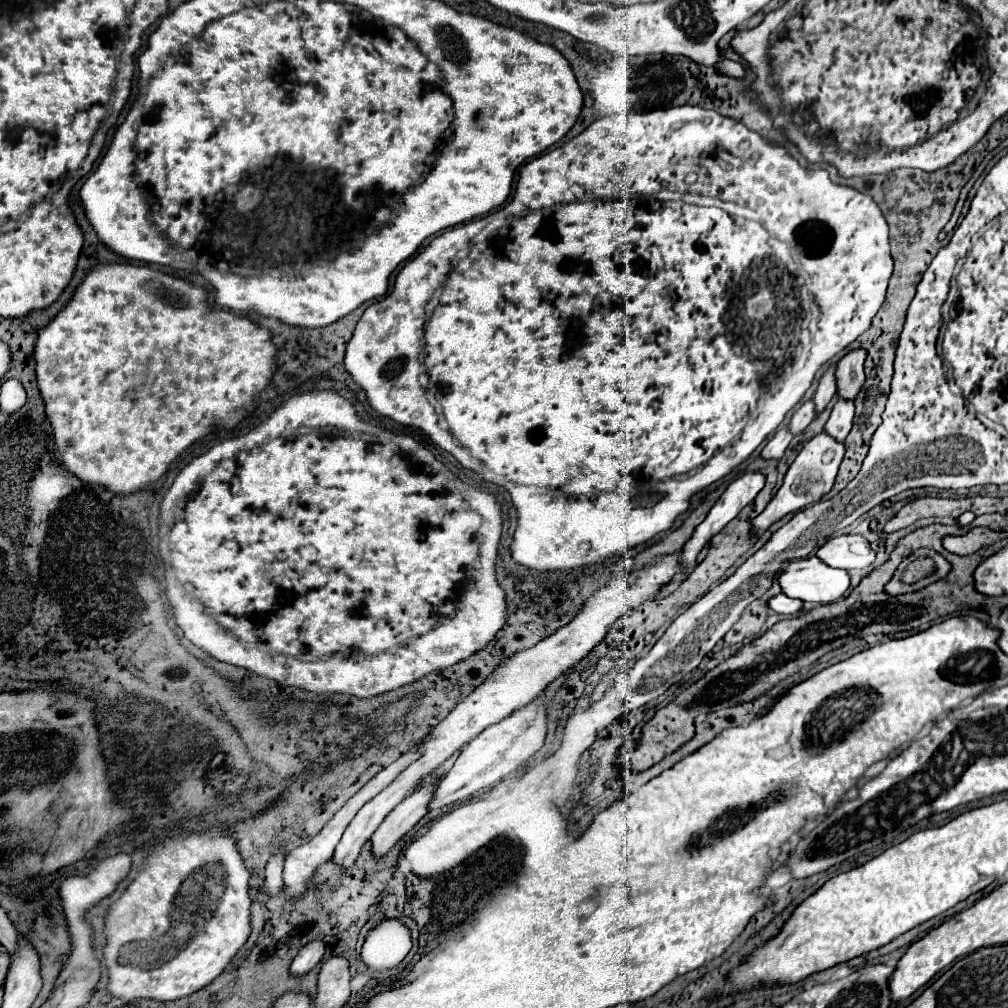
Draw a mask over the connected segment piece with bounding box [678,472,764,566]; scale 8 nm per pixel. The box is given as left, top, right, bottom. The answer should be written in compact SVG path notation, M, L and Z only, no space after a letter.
M750 472L732 480L726 492L720 496L720 500L710 508L706 520L696 526L692 538L678 552L680 562L684 562L684 566L694 566L700 550L710 542L710 538L718 534L732 518L736 518L740 510L756 498L762 486L764 486L764 476L758 472Z

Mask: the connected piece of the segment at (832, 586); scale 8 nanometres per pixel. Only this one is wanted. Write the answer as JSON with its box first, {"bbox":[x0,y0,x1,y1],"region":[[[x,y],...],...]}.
{"bbox":[778,556,850,604],"region":[[[808,556],[804,560],[794,560],[778,576],[778,582],[782,592],[790,598],[830,604],[846,594],[850,586],[850,576],[846,570],[824,566],[820,558]]]}

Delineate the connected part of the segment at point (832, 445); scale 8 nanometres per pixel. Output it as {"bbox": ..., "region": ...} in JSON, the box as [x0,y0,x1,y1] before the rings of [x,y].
{"bbox":[752,434,844,534],"region":[[[818,434],[814,436],[810,442],[804,444],[802,452],[798,454],[798,458],[792,462],[792,466],[788,468],[786,476],[784,476],[784,484],[778,488],[778,492],[772,496],[772,500],[768,502],[768,506],[756,516],[752,518],[752,534],[764,532],[768,526],[772,526],[776,520],[780,520],[782,516],[790,514],[790,512],[798,512],[814,502],[818,502],[824,494],[830,492],[830,488],[834,486],[836,474],[838,474],[838,466],[844,458],[844,444],[834,442],[828,434]]]}

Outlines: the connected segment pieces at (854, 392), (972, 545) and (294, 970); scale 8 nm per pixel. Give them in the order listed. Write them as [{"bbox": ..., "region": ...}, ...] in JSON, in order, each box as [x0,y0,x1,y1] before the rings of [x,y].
[{"bbox":[836,350,864,400],"region":[[[864,350],[848,352],[836,364],[836,394],[840,400],[856,400],[864,386]]]},{"bbox":[942,528,988,556],"region":[[[972,528],[962,536],[944,536],[942,544],[944,544],[944,548],[948,548],[960,556],[974,554],[980,548],[988,546],[988,528]]]},{"bbox":[290,940,324,976],"region":[[[312,940],[308,942],[300,952],[298,956],[294,958],[294,962],[290,964],[290,974],[292,976],[304,976],[308,974],[324,956],[324,942],[320,940]]]}]

